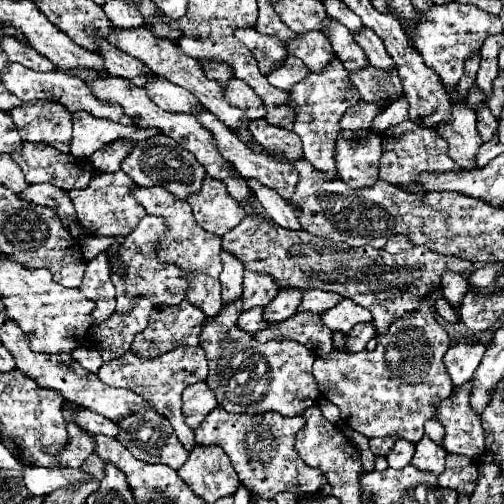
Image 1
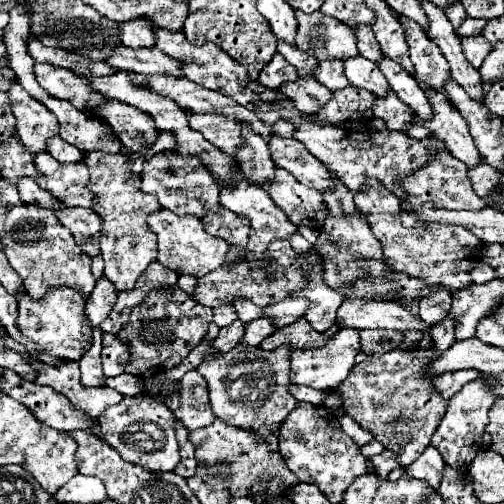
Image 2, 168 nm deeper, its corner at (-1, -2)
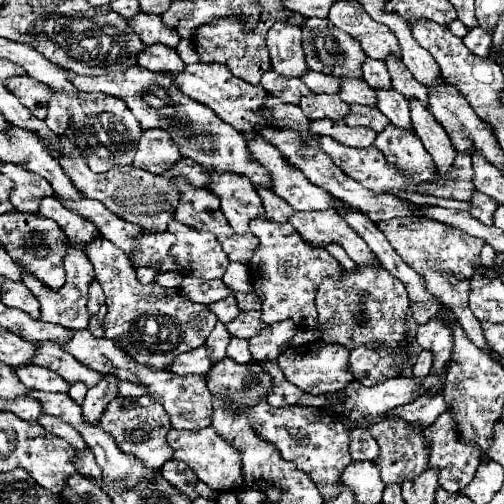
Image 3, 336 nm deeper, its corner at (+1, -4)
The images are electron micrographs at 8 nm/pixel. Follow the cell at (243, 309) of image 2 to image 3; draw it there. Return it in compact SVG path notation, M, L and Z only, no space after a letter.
M228 295L228 297L226 297L226 299L222 299L222 301L210 303L210 305L208 305L208 309L210 309L210 311L218 317L218 321L222 321L222 323L230 323L230 319L238 317L238 313L240 313L240 309L238 309L238 305L236 305L234 295Z

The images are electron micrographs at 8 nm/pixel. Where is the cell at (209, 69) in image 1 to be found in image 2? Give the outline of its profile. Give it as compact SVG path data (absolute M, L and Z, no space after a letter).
M156 29L156 35L158 35L156 47L162 49L166 55L182 61L184 75L190 81L194 81L194 83L198 83L198 85L202 85L206 89L220 91L226 97L234 99L238 105L244 105L246 109L254 109L256 99L264 101L264 103L272 103L272 101L282 99L280 91L266 89L258 81L250 81L246 67L240 65L240 63L236 63L236 61L232 61L232 57L226 57L226 53L222 53L220 47L216 47L214 43L206 43L202 47L196 47L196 45L188 43L188 39L184 37L184 33L168 33L168 29Z

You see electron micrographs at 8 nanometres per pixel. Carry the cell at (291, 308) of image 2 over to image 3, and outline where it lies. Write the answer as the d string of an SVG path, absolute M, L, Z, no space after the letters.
M242 311L232 323L226 325L232 337L242 337L242 339L252 339L262 331L262 327L268 327L262 323L262 313L260 311Z

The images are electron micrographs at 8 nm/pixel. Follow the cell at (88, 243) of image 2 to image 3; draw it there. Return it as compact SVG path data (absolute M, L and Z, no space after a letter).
M102 235L84 243L84 253L92 261L96 281L106 293L108 315L104 317L104 337L112 339L136 363L166 371L178 355L206 343L216 323L216 315L206 305L190 303L178 289L142 285L136 279L136 271L126 253Z

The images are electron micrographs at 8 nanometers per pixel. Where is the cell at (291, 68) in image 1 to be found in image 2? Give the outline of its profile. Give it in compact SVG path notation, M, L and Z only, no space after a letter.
M300 77L294 83L282 85L280 93L284 93L302 113L318 113L332 99L332 91L324 85L320 85L312 77L308 77L308 79Z

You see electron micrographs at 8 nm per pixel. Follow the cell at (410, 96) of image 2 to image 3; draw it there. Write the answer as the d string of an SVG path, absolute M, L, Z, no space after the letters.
M408 99L408 105L416 135L422 139L426 151L432 155L438 171L446 173L454 159L454 147L444 127L434 119L434 115L430 115L430 111L426 111L422 103L418 103L418 99Z

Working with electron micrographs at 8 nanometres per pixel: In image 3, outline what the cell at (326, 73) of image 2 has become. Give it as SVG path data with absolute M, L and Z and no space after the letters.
M338 79L340 81L340 91L338 97L344 103L368 103L376 105L376 93L370 85L366 85L364 79Z

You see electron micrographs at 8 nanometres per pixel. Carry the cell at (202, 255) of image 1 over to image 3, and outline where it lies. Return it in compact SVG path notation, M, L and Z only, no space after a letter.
M176 219L168 223L168 231L176 237L174 247L170 247L170 255L174 255L180 275L222 279L230 261L226 259L216 235L194 231L194 227L186 227Z

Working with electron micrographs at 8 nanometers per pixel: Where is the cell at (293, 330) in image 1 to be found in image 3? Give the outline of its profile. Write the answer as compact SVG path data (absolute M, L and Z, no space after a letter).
M280 321L264 329L260 335L250 339L250 353L256 361L274 361L280 353L288 349L290 339L296 335L298 327L288 321Z

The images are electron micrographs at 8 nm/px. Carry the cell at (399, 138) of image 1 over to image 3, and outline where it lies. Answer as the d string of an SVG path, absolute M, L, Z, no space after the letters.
M474 191L470 203L472 203L470 205L470 215L474 215L484 225L492 225L492 213L496 211L498 203L494 199L490 199L488 195L482 195L478 191Z

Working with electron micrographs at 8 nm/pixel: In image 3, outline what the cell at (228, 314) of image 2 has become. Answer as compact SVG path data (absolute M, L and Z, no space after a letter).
M216 323L216 327L212 329L206 345L212 349L212 361L220 361L226 357L226 347L230 341L230 333L226 331L224 323Z

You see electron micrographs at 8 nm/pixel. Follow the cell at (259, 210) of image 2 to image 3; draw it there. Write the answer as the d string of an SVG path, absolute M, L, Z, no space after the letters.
M258 217L250 221L250 233L260 239L250 259L250 275L254 283L254 293L262 299L262 321L272 325L284 319L292 319L300 329L310 329L318 325L316 311L316 291L324 277L338 277L342 267L338 261L320 247L310 247L290 223L274 223L268 217Z

